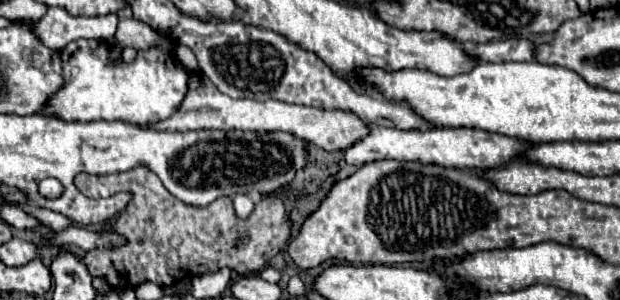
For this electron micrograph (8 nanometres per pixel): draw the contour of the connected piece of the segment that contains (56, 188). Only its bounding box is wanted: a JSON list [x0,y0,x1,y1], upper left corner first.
[40,179,62,197]

